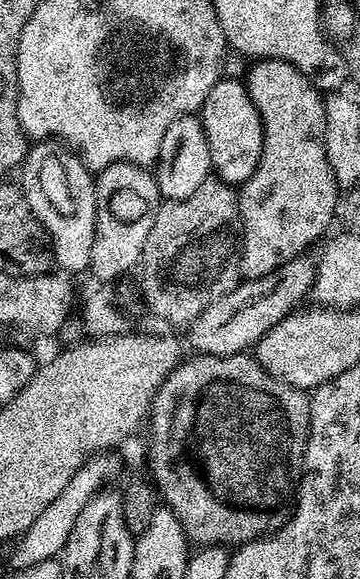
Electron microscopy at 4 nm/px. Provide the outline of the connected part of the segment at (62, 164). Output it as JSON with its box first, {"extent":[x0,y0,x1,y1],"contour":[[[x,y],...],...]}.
{"extent":[20,139,96,274],"contour":[[[47,139],[31,144],[26,150],[26,159],[20,166],[20,188],[32,215],[48,238],[48,249],[54,252],[54,261],[61,272],[85,274],[92,259],[92,239],[96,231],[96,195],[94,194],[95,174],[83,162],[82,158],[69,145],[57,140]]]}

